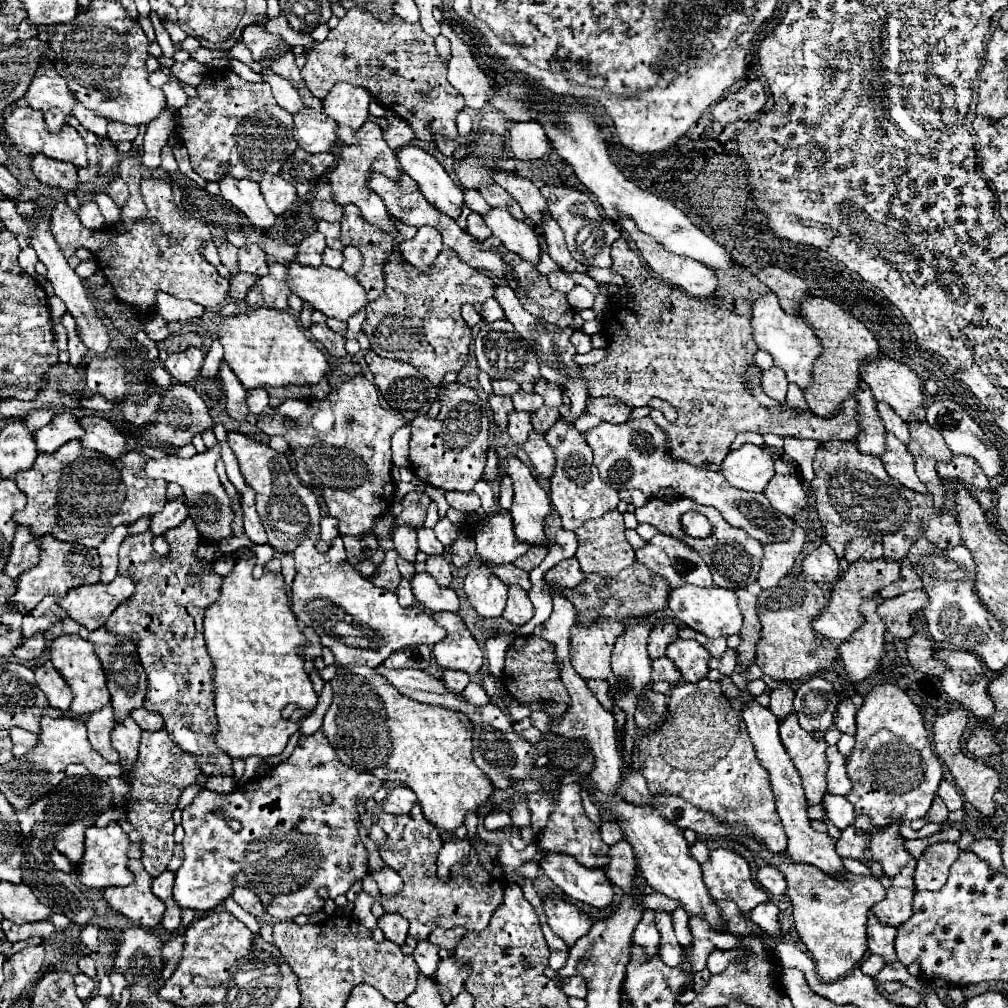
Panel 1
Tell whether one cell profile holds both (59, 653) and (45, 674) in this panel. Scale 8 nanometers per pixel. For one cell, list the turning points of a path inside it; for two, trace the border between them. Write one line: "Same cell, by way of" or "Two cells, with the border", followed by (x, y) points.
Two cells, with the border (46, 657), (50, 659), (55, 670), (63, 677), (66, 685), (70, 688), (72, 702), (70, 703), (69, 711)

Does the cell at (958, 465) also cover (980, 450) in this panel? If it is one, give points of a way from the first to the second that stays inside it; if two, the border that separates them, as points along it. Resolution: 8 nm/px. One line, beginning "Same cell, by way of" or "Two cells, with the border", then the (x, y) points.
Two cells, with the border (954, 455), (967, 455), (971, 456), (971, 458), (974, 458), (977, 461), (977, 464), (983, 469), (983, 472), (985, 472), (985, 474), (992, 481)

